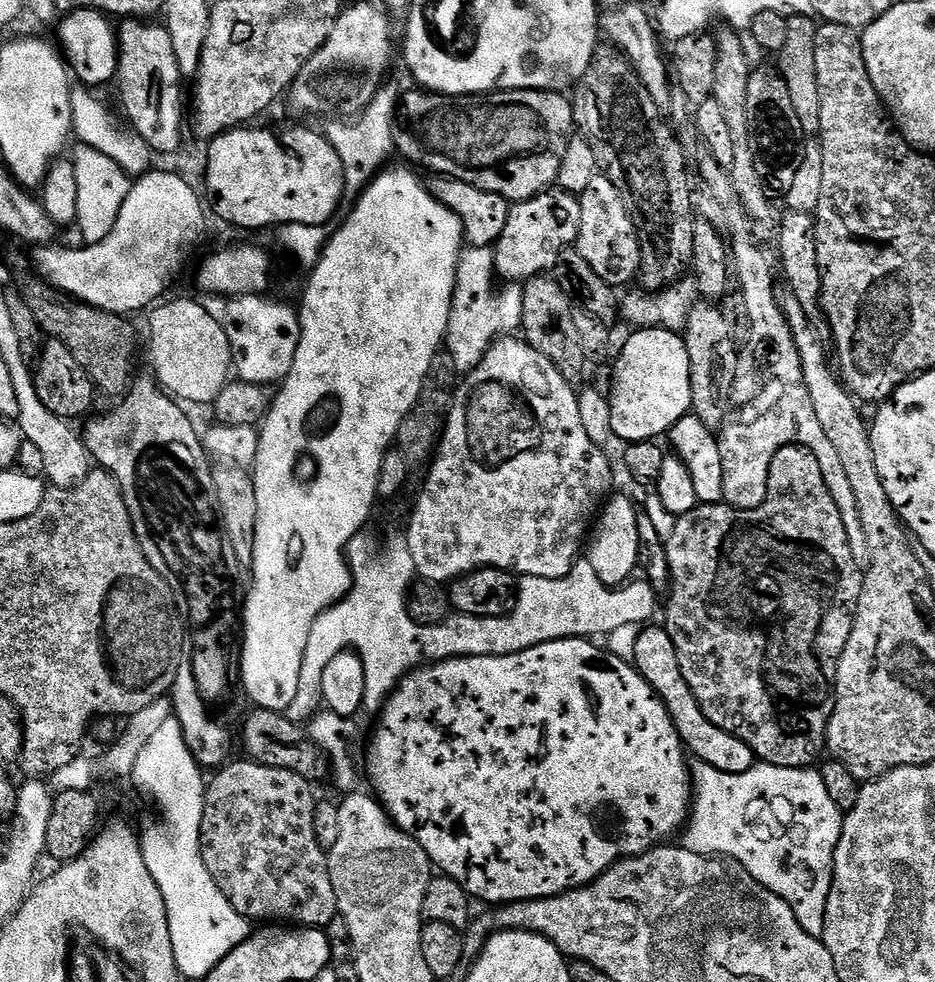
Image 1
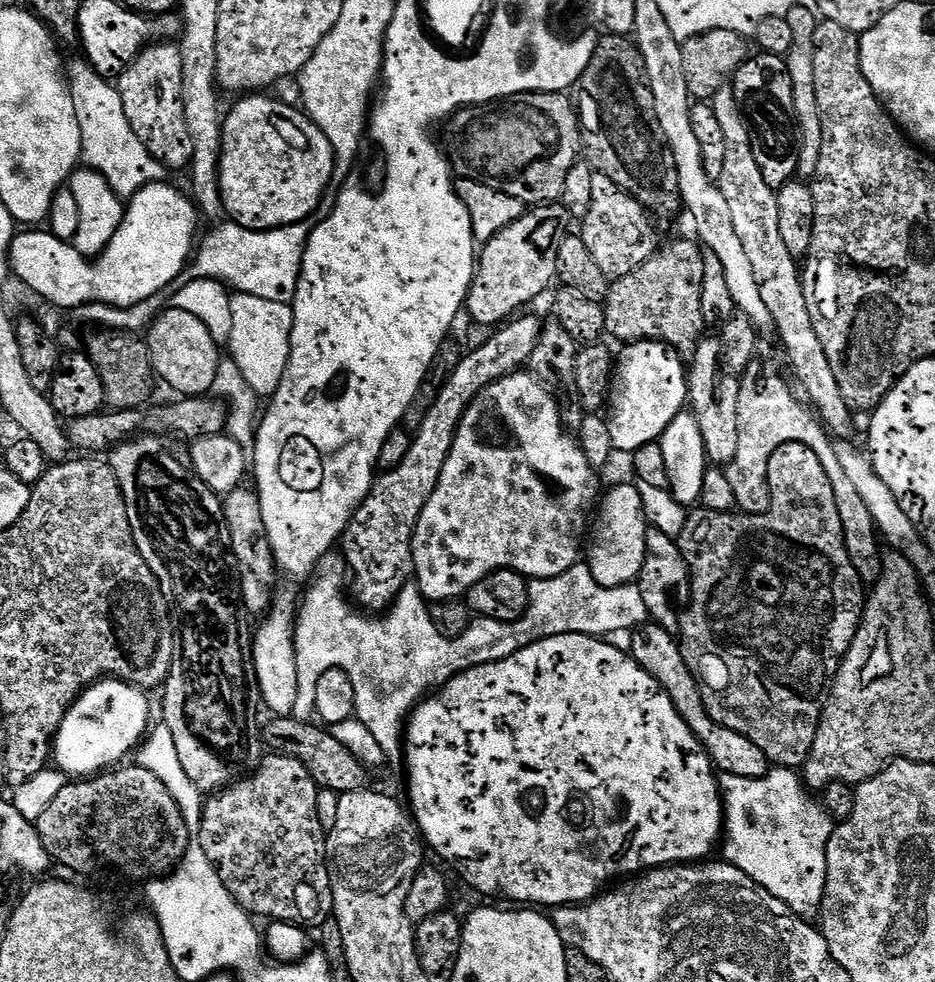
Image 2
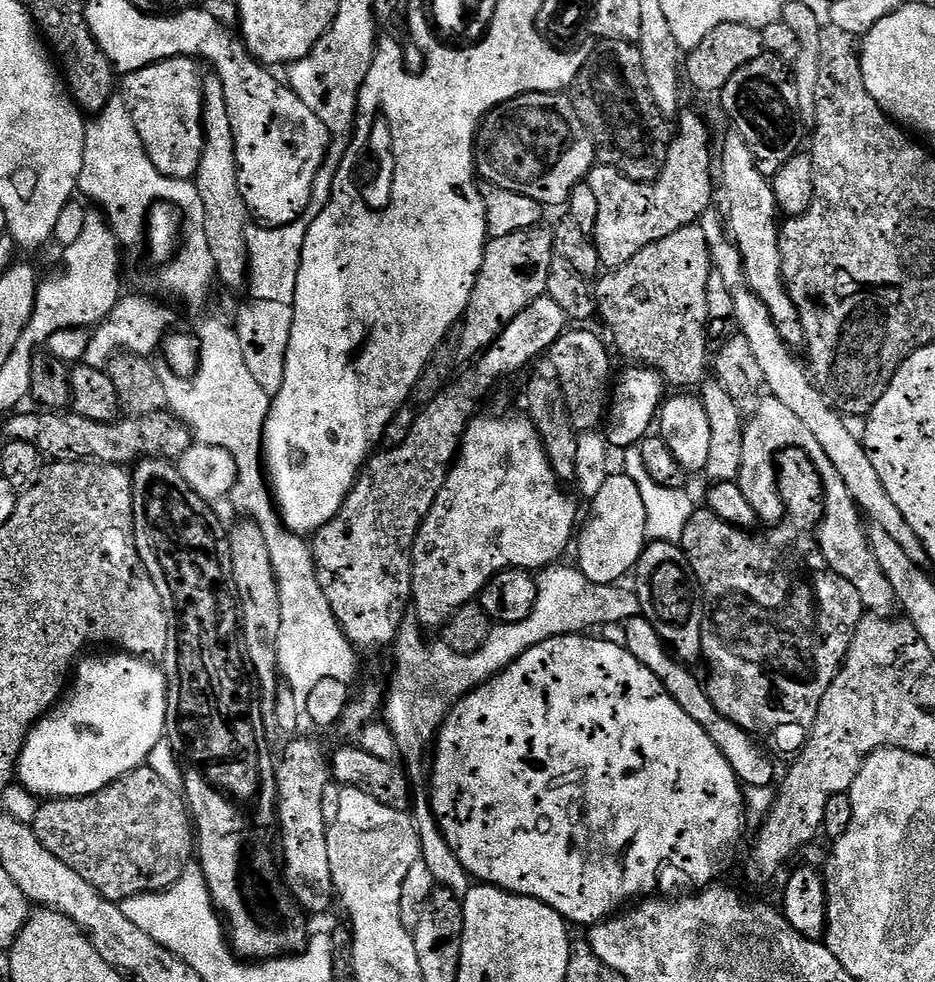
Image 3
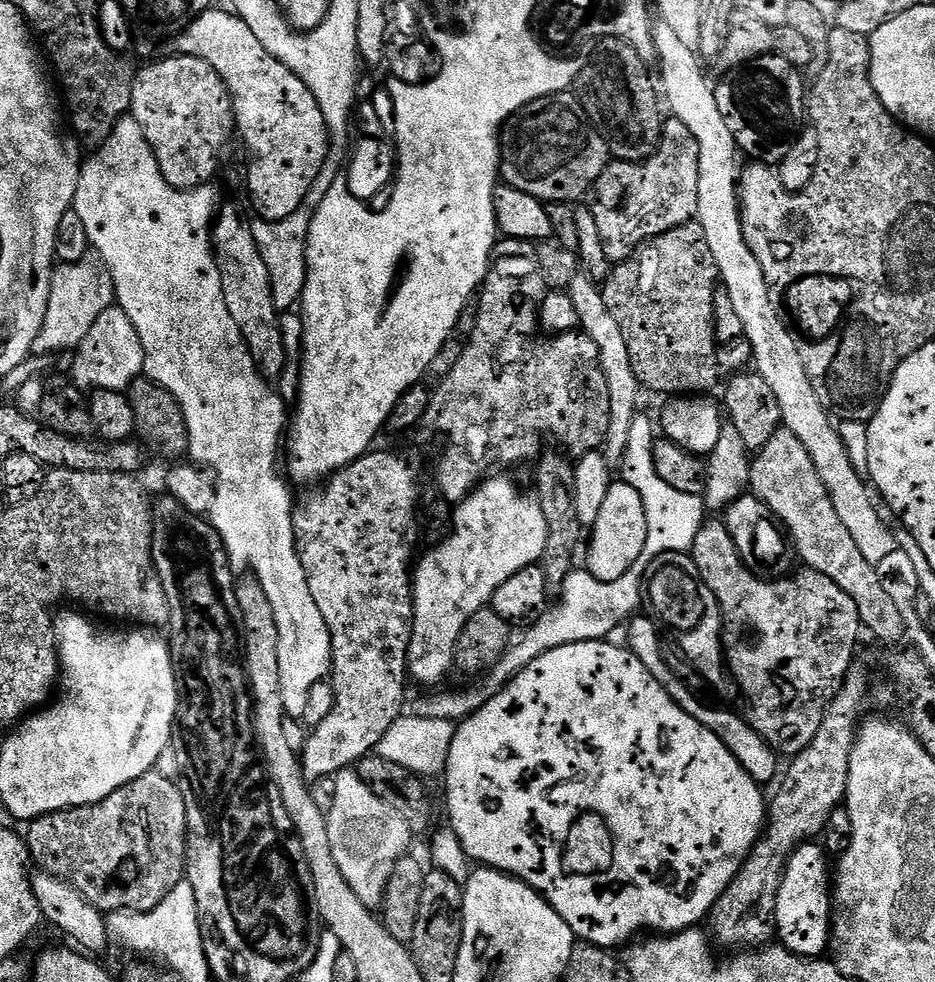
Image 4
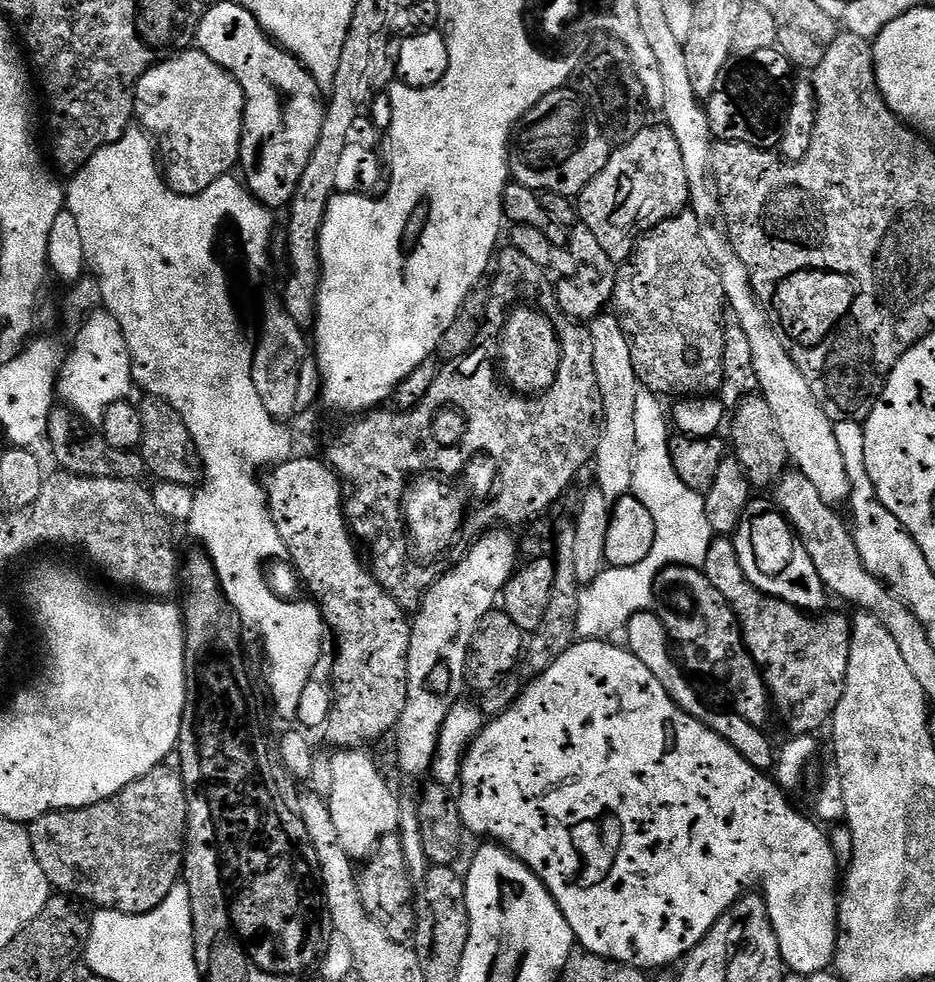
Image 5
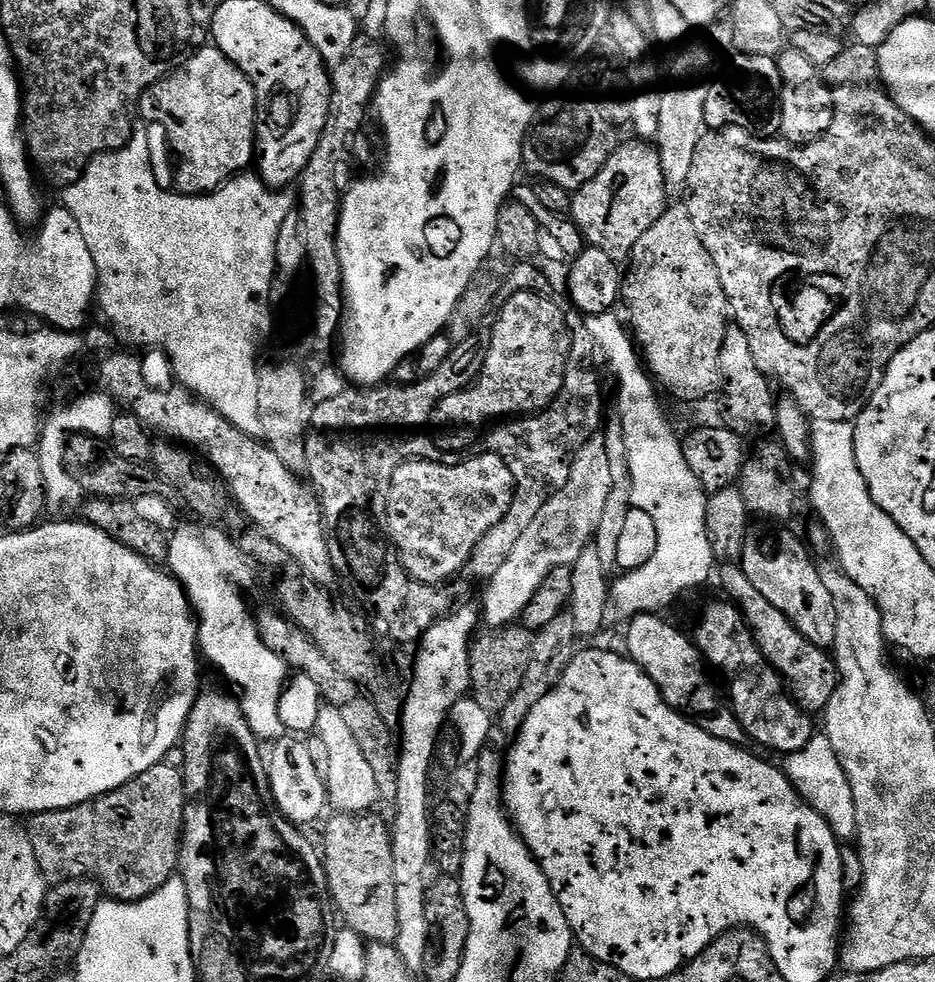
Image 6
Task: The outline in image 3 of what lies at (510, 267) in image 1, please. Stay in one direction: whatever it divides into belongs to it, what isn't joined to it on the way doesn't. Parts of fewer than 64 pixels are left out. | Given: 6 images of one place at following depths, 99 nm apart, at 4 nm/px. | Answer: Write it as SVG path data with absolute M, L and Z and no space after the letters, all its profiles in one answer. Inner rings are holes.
M537 226L530 230L518 230L518 234L506 234L506 238L489 239L484 245L482 266L478 270L478 278L474 282L474 290L470 294L470 302L462 317L462 329L472 340L480 340L490 345L496 341L496 336L514 318L522 314L522 310L531 308L532 303L541 299L548 291L548 275L554 263L552 251L552 228Z

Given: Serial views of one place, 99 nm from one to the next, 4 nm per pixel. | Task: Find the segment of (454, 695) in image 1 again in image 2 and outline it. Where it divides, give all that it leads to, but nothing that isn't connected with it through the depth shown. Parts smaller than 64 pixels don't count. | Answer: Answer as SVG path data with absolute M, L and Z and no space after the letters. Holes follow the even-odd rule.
M582 634L551 636L537 640L510 658L458 674L435 694L421 700L408 717L407 764L408 800L412 803L410 812L423 843L431 851L433 848L454 871L461 872L474 891L484 896L517 900L520 906L543 906L555 910L586 904L621 878L632 878L653 868L707 861L711 857L708 855L715 848L717 851L722 840L724 801L711 758L694 738L686 722L682 722L678 710L674 710L674 702L670 702L658 682L650 678L650 674L646 674L646 670L642 670L642 666L638 666L629 653L616 650L604 638Z

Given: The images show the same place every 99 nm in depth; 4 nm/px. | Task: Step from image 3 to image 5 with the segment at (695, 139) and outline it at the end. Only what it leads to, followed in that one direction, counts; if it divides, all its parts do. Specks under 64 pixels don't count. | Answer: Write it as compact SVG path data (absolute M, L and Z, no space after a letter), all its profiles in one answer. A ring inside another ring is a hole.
M663 123L656 124L653 128L648 126L641 127L640 131L633 132L627 141L619 146L613 147L612 157L608 159L607 166L602 170L602 174L598 174L598 178L594 178L587 186L580 191L578 197L578 220L584 224L590 231L594 233L594 238L598 238L598 246L602 246L602 250L606 250L606 254L610 254L610 258L617 262L623 262L631 256L632 251L636 249L636 242L641 236L647 234L654 226L661 224L663 220L669 220L672 216L676 216L680 212L685 211L690 204L690 189L688 187L688 167L684 161L682 154L682 146L678 146L678 138L674 138L674 134Z

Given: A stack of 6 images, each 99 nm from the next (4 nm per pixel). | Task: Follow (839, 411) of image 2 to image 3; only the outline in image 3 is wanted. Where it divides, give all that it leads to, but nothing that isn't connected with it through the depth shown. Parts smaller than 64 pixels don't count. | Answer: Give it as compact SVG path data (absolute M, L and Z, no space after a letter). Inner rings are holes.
M732 130L724 140L720 152L718 148L718 176L724 179L724 190L728 194L728 216L726 218L730 227L730 234L734 239L736 248L740 251L740 257L744 260L744 273L748 279L748 286L752 289L752 293L766 306L766 310L770 310L770 318L774 322L774 326L778 330L778 334L788 347L796 350L804 344L804 331L800 325L800 315L794 306L794 302L790 298L790 294L784 285L782 278L782 254L780 253L780 224L778 217L778 209L776 207L776 199L774 198L774 190L772 189L769 177L760 173L758 166L754 162L754 154L750 154L750 146L746 146L746 142L740 137L740 133Z

